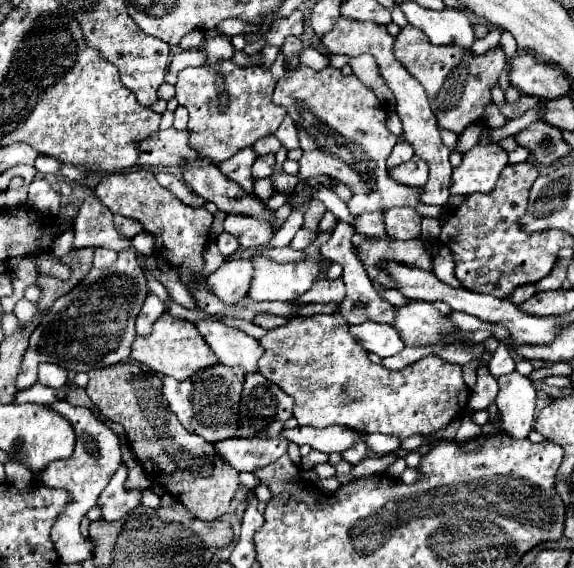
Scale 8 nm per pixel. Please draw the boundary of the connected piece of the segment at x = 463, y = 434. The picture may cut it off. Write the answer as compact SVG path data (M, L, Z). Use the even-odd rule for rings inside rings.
M468 412L468 414L462 416L460 430L456 434L456 442L468 442L468 440L472 440L476 436L480 436L480 426L472 420L472 412Z

